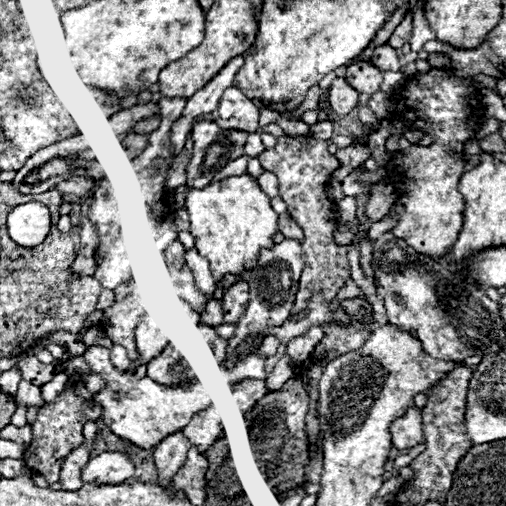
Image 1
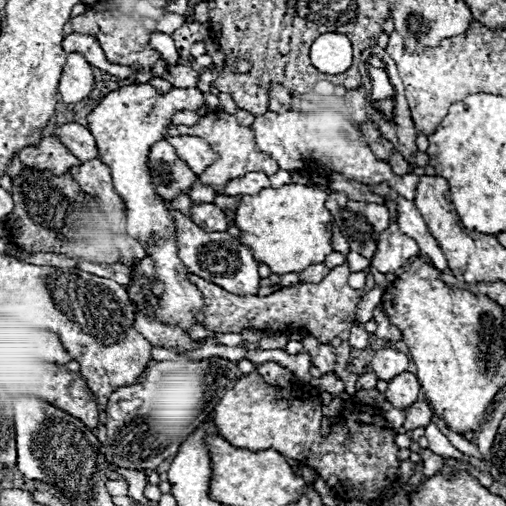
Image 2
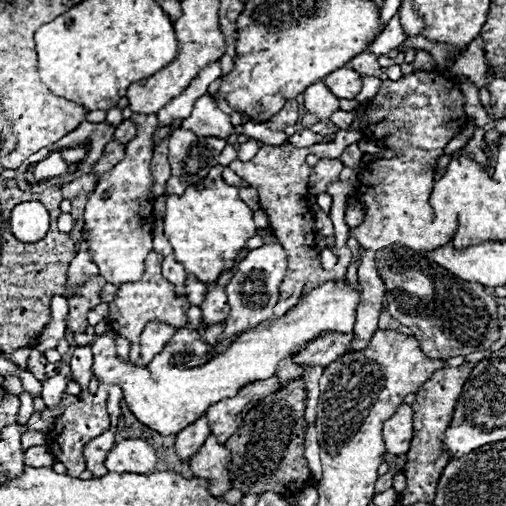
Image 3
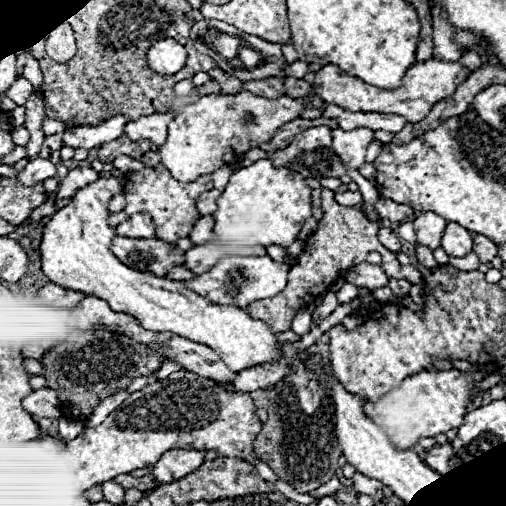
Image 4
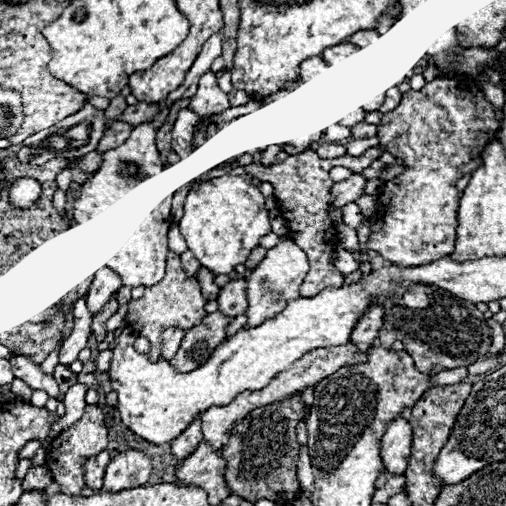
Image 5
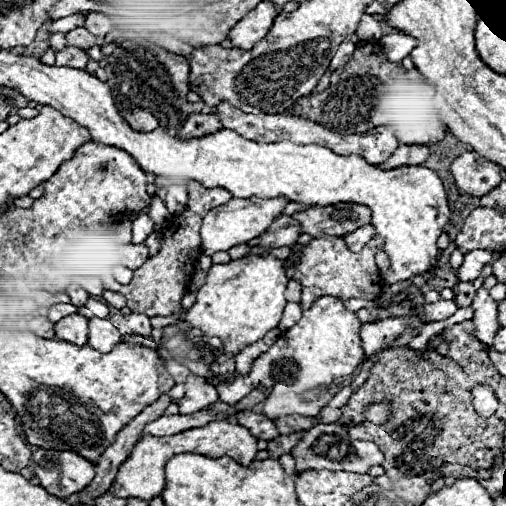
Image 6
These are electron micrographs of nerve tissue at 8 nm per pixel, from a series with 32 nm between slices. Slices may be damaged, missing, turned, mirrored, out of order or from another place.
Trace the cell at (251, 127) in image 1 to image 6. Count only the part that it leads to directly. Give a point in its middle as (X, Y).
(200, 393)

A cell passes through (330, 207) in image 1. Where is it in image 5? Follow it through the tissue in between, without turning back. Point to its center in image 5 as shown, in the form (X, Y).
(301, 183)

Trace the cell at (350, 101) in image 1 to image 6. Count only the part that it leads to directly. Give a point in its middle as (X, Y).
(104, 336)

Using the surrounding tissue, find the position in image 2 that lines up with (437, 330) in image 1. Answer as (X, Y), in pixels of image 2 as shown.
(137, 406)

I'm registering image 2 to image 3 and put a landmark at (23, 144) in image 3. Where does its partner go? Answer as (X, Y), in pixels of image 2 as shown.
(409, 63)

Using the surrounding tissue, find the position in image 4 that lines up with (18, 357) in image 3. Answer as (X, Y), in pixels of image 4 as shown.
(46, 123)

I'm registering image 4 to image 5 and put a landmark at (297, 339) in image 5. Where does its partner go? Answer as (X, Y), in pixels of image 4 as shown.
(208, 330)

